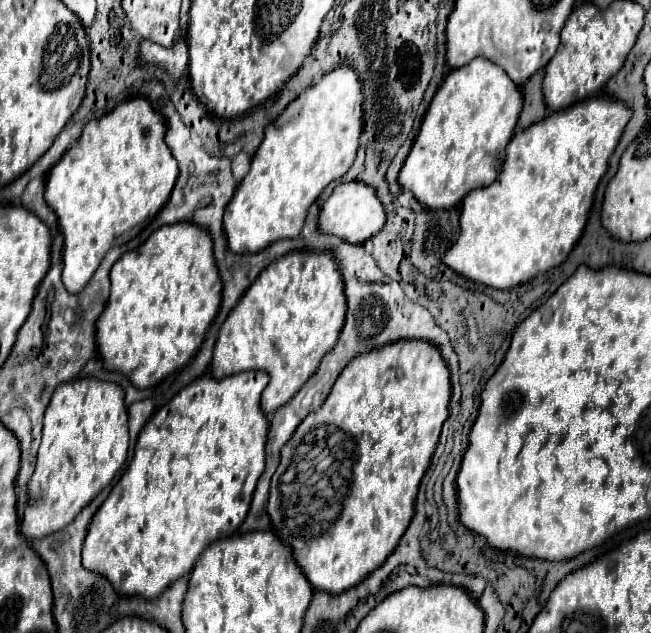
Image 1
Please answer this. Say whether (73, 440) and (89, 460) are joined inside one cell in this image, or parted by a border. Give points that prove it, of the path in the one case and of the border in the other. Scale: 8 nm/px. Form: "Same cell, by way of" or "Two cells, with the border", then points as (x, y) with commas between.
Same cell, by way of (87, 461)

